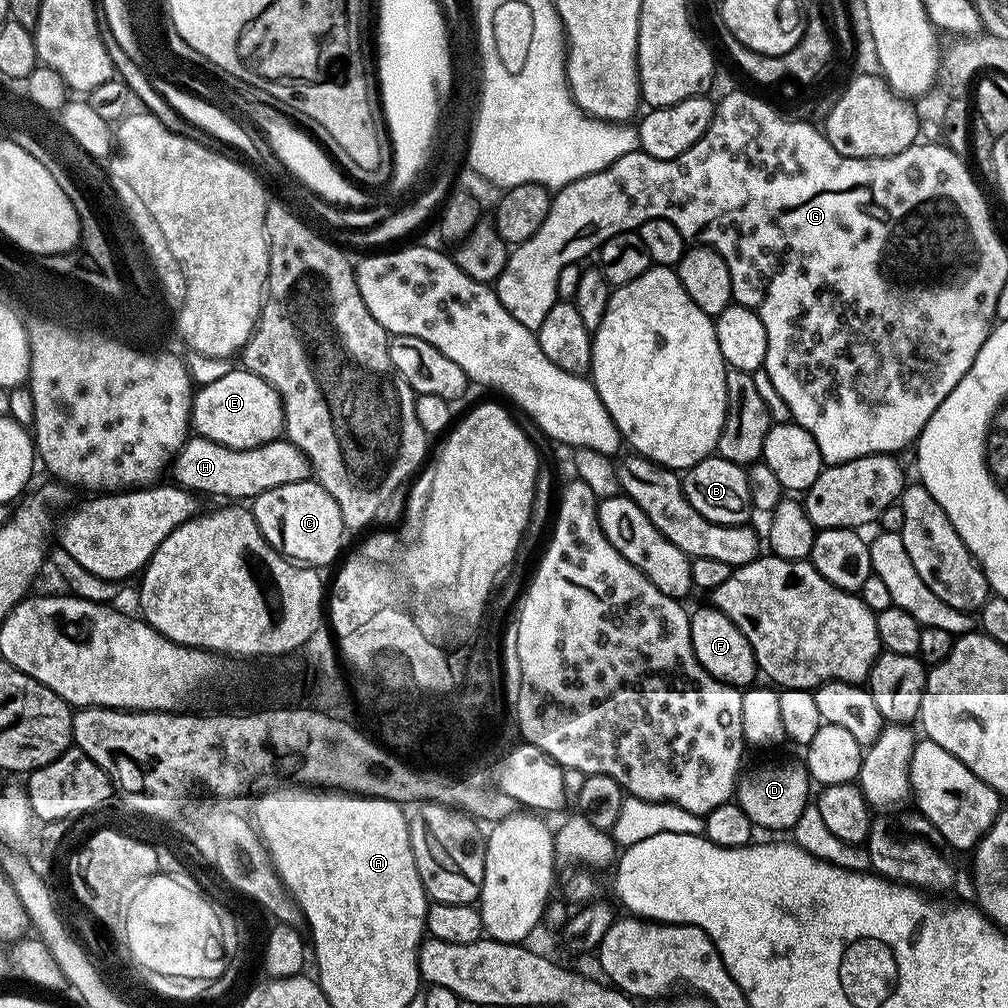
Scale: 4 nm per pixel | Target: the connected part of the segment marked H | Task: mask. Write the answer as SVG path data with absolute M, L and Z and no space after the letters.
M193 435L173 461L170 474L176 478L175 483L179 487L193 494L205 492L208 496L229 496L232 499L229 501L232 502L248 502L266 490L313 479L314 469L306 454L298 446L291 444L287 438L271 440L269 444L253 448L227 448L218 442L207 440L205 436Z

